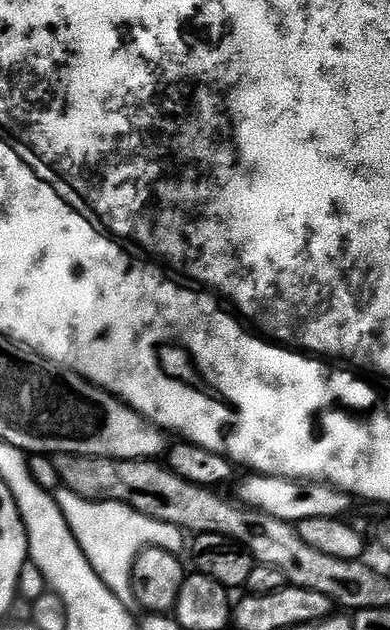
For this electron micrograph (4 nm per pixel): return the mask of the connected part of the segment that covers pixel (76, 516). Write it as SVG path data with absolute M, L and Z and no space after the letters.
M64 488L58 489L55 497L63 516L67 516L67 524L75 540L79 540L79 548L83 548L91 568L95 568L99 580L103 580L103 584L107 584L107 588L115 592L115 596L124 606L134 605L133 565L148 546L163 548L176 555L182 553L184 546L186 549L186 531L180 530L175 524L155 520L131 508L126 502L92 502Z

